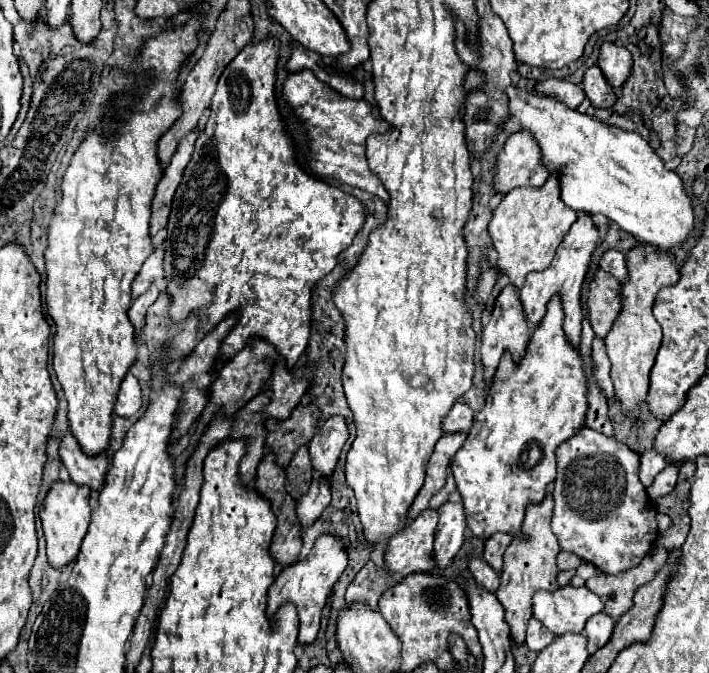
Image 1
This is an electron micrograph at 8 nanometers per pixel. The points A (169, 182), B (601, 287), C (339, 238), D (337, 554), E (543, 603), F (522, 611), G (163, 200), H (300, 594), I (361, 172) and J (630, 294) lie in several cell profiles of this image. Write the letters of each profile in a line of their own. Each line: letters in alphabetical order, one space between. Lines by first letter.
A G
B
C
D H
E
F
I
J

